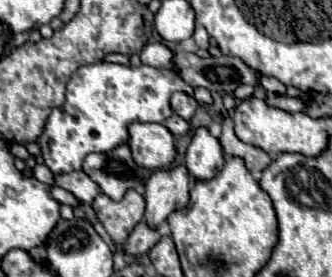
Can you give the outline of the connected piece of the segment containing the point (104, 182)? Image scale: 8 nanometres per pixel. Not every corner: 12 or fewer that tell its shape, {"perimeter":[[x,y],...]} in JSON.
{"perimeter":[[126,143],[90,153],[82,169],[114,201],[138,187]]}

